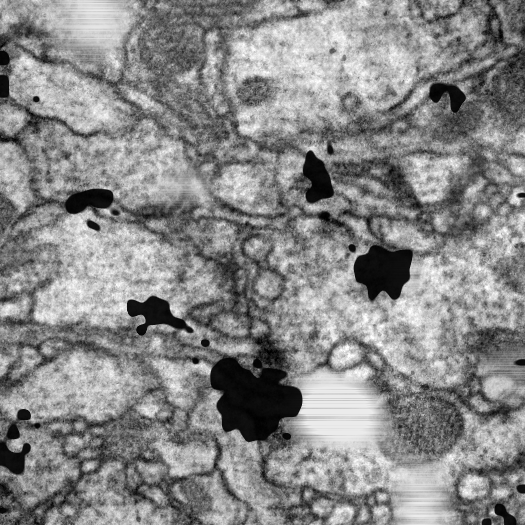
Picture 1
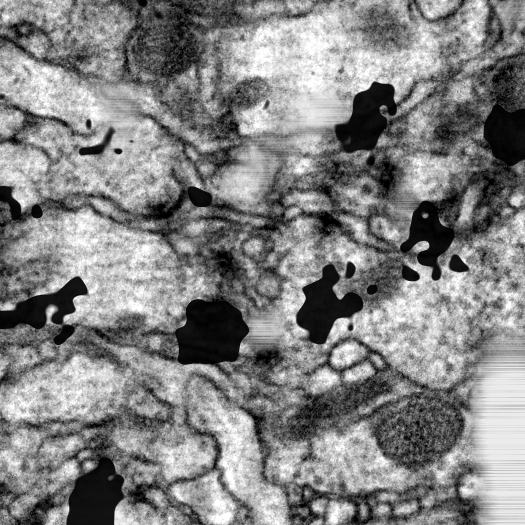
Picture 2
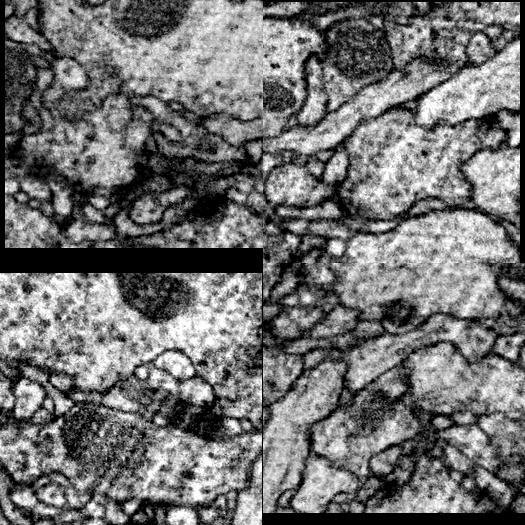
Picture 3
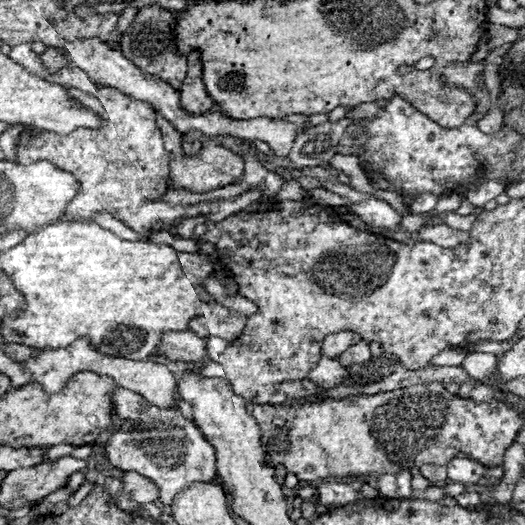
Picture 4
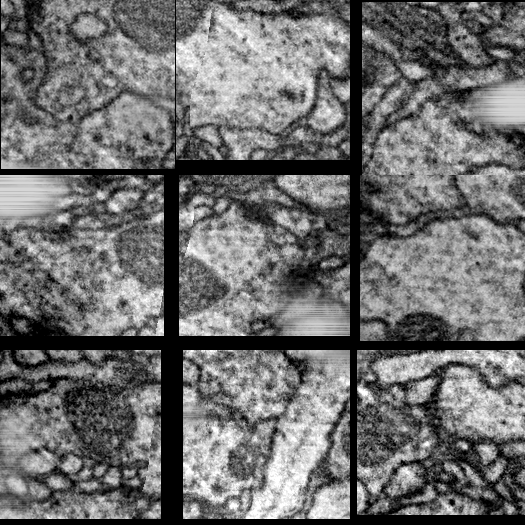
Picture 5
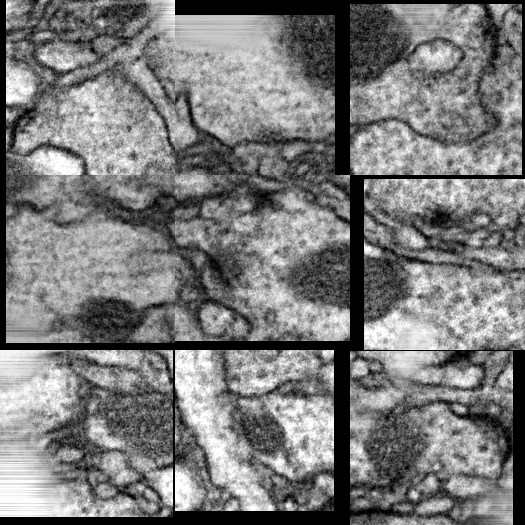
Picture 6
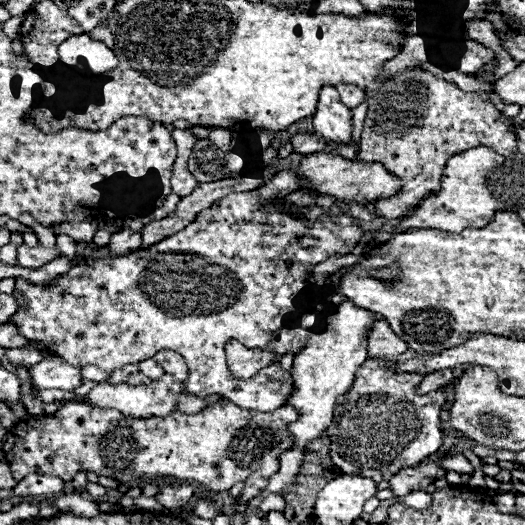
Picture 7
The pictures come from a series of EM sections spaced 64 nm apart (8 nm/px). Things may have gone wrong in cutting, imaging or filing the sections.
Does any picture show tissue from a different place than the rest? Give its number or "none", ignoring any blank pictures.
none

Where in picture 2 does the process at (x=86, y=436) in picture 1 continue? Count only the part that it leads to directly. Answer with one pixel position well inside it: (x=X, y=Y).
(x=66, y=447)

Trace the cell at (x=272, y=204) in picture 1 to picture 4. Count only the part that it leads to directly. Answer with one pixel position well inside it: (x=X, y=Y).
(x=214, y=166)

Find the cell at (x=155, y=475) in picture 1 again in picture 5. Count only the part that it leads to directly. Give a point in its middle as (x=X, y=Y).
(x=407, y=480)

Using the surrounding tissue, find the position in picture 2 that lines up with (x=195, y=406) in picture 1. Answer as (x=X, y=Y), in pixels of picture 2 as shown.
(x=195, y=406)

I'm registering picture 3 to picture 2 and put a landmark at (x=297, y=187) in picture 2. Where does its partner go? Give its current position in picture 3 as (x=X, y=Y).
(x=232, y=172)

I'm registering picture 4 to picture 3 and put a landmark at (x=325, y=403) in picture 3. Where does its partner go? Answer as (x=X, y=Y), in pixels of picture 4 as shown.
(x=207, y=429)

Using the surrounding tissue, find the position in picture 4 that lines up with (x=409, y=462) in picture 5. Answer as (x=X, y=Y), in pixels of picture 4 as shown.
(x=127, y=471)

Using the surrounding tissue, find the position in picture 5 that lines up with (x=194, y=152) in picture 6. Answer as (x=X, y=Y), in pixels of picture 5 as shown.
(x=312, y=138)

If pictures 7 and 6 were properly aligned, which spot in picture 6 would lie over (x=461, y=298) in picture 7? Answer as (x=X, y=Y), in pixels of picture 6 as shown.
(x=68, y=290)

